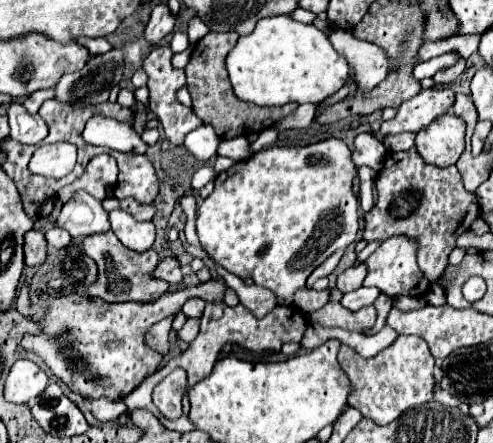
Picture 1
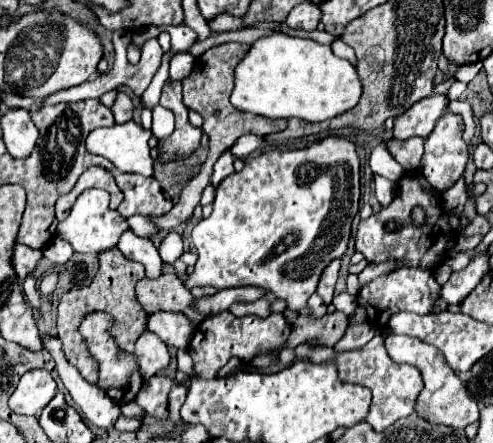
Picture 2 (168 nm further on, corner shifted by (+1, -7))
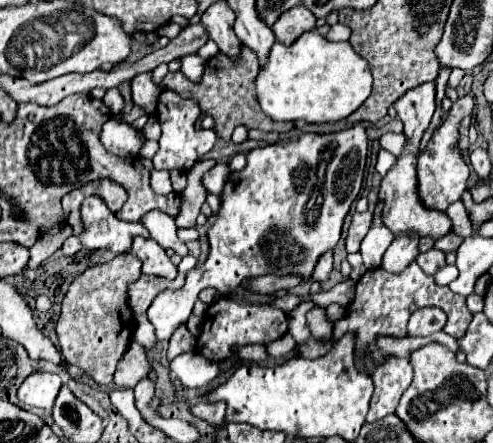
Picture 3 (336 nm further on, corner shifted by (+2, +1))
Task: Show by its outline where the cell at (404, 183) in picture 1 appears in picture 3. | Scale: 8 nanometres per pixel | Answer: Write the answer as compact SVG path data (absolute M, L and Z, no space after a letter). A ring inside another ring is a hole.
M362 212L362 214L354 214L350 230L348 230L348 238L346 238L346 250L348 252L358 252L360 244L364 240L364 236L370 230L370 222L372 222L372 214L370 212Z

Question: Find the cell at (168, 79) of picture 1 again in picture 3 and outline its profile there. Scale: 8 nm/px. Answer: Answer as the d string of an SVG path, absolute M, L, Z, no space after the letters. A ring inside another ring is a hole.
M164 90L158 100L158 122L162 126L162 136L160 136L160 148L154 156L154 168L156 170L190 170L216 142L214 130L204 130L196 128L196 118L200 116L200 108L194 100L186 100L178 96L176 92Z

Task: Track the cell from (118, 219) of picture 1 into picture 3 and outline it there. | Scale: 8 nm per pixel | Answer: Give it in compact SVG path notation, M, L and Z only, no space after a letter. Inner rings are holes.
M136 236L132 240L132 252L142 260L142 272L144 274L162 276L168 280L176 278L176 274L178 274L176 266L170 262L164 248L158 242L154 242L152 238Z

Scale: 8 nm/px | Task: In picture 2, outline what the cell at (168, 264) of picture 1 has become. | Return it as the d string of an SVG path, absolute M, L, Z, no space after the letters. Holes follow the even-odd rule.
M163 274L157 280L143 278L137 282L137 300L141 308L151 314L159 310L181 312L193 322L203 322L207 316L193 308L193 296L183 286L177 274Z

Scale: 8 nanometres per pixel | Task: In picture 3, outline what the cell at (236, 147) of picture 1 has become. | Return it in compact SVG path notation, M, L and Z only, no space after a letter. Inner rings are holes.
M218 162L210 172L206 172L206 174L204 174L202 184L206 186L206 190L208 190L208 192L212 192L212 194L220 196L222 186L224 186L224 182L226 182L226 176L228 176L228 174L230 174L230 166L228 166L228 164L224 164L224 162Z

